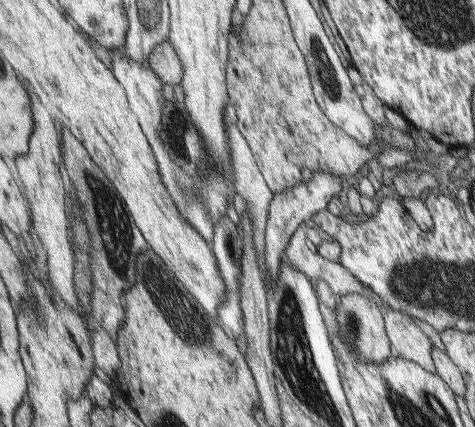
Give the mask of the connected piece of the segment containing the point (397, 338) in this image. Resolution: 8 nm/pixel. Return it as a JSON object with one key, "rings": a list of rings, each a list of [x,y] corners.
{"rings":[[[389,309],[382,311],[385,334],[390,347],[398,357],[413,361],[421,368],[434,372],[434,364],[430,357],[432,344],[427,340],[410,317],[402,312]]]}

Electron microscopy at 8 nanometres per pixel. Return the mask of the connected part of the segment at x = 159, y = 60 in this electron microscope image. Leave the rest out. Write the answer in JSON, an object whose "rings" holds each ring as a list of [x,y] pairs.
{"rings":[[[170,40],[155,48],[155,52],[149,58],[149,64],[151,64],[155,76],[159,76],[159,80],[163,80],[163,84],[171,86],[182,84],[183,63],[181,58],[177,56]]]}

